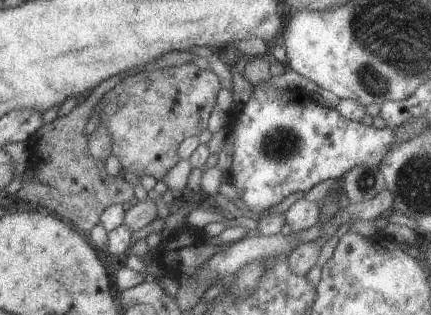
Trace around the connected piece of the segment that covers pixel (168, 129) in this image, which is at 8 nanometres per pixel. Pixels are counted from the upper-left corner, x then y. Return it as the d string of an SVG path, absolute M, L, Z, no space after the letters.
M181 64L153 71L142 70L123 77L121 81L99 97L91 115L98 107L101 126L105 126L112 139L111 154L119 161L123 171L137 177L153 176L159 179L170 167L179 161L177 146L189 136L197 136L207 127L209 113L217 105L215 96L221 89L218 77L211 70L202 70L195 64Z

